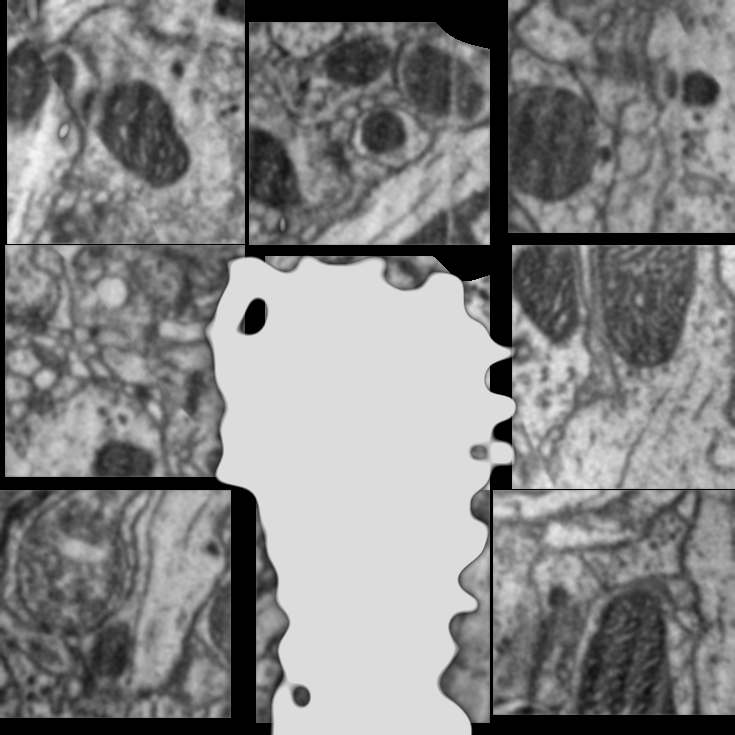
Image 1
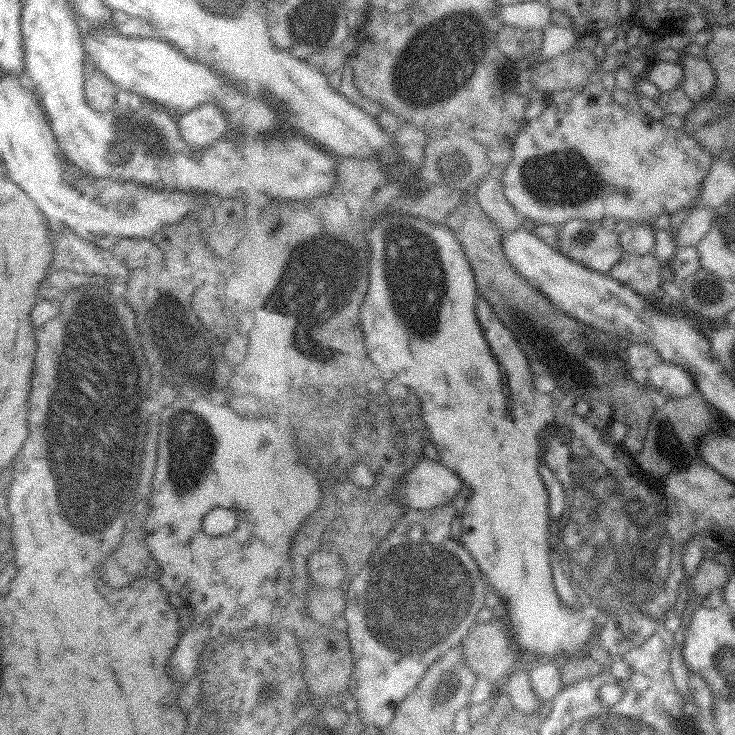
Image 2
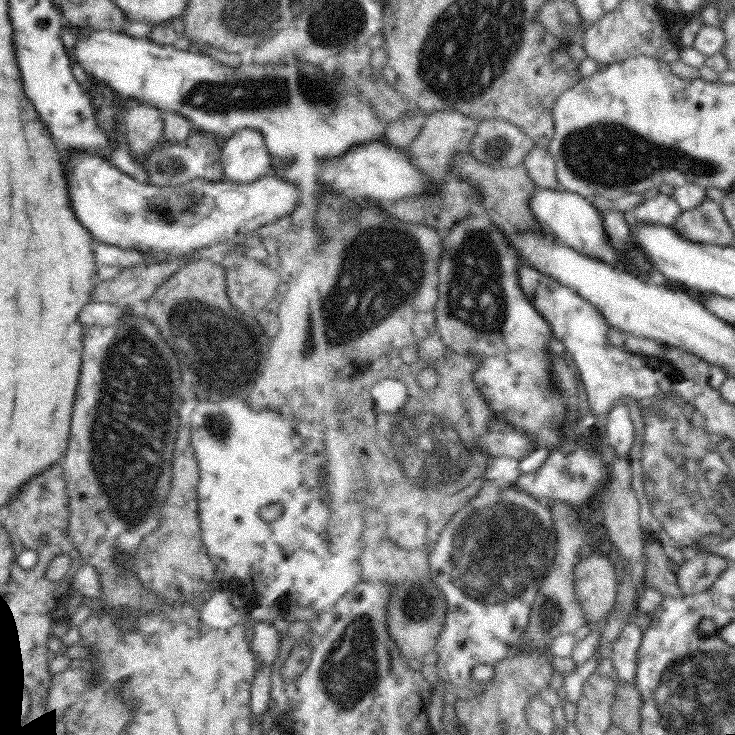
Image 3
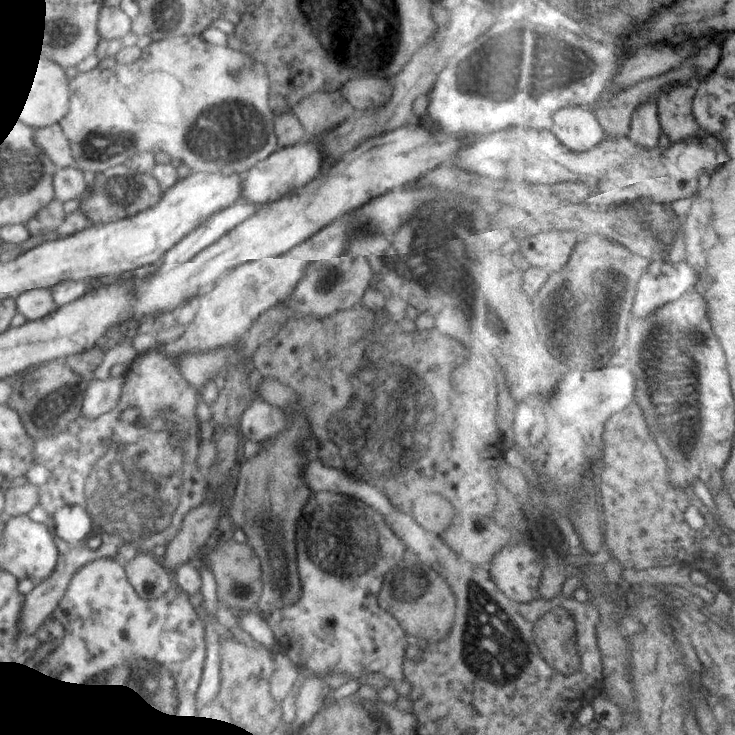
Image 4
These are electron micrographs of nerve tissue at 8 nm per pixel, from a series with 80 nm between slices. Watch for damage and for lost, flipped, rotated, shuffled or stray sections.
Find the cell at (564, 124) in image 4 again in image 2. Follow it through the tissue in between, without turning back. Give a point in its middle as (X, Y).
(202, 126)

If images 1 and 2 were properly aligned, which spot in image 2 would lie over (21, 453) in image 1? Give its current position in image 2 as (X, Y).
(662, 164)

